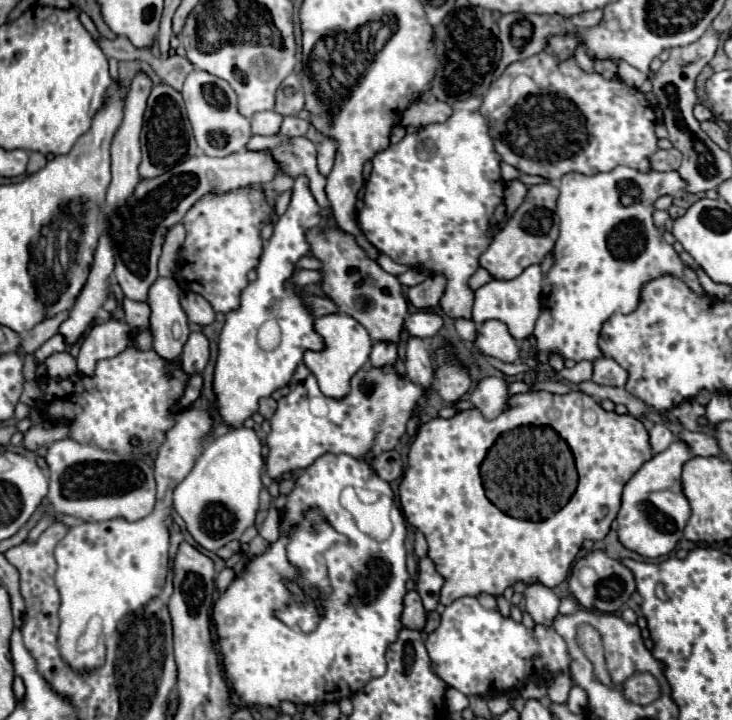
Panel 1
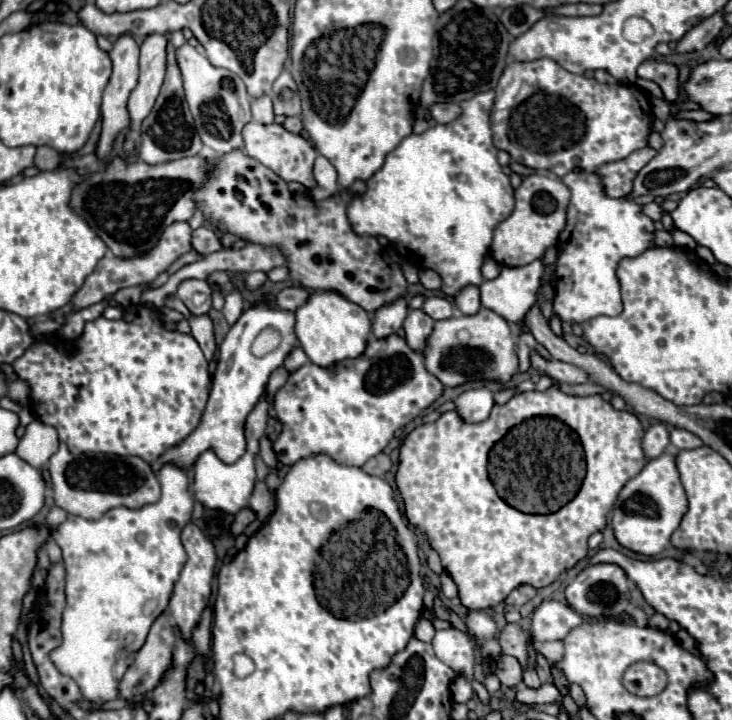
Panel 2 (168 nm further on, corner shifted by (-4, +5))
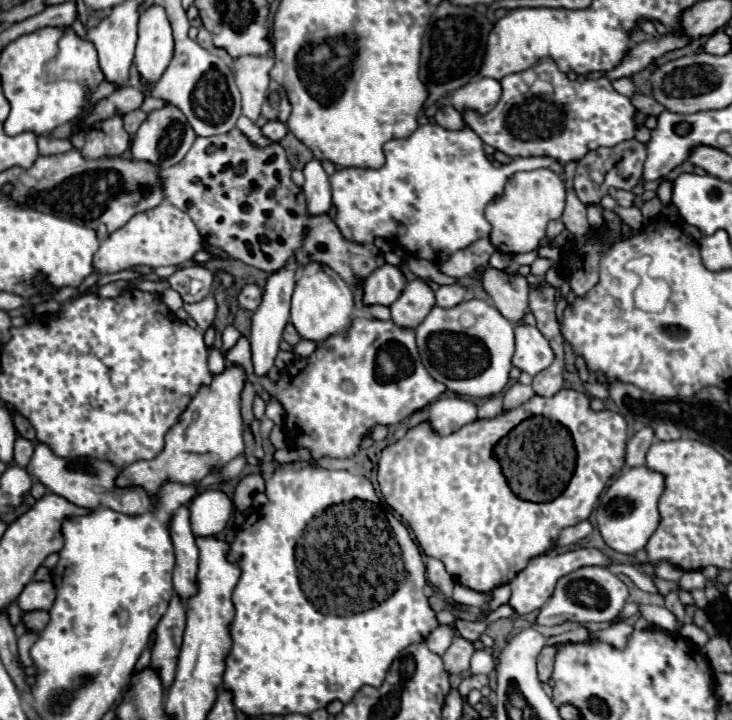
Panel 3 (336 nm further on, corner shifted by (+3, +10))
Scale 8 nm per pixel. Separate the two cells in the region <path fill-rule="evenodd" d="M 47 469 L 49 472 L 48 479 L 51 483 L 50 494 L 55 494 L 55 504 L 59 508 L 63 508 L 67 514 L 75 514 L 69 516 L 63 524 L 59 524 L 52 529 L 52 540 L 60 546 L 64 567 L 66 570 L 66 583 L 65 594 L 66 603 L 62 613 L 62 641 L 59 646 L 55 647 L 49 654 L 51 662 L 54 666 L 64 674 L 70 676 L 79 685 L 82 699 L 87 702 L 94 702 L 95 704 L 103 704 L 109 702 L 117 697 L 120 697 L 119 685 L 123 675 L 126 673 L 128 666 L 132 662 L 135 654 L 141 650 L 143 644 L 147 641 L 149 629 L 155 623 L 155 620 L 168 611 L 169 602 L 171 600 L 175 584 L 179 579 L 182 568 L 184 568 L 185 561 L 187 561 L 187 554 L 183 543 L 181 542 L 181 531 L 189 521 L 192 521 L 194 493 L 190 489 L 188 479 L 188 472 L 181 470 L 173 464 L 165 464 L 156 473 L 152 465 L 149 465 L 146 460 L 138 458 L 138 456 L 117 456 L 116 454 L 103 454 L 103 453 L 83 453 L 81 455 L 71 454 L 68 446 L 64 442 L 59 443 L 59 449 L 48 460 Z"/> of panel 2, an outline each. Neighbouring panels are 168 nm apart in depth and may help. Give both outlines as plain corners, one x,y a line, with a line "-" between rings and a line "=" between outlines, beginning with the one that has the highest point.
64,442
48,460
50,494
55,494
55,504
67,514
87,519
96,519
107,510
125,507
133,510
155,504
160,497
160,482
152,465
138,456
116,454
83,453
71,454
=
173,464
159,470
160,497
155,504
137,510
117,507
96,519
69,516
52,529
52,540
60,546
66,570
66,603
62,613
62,641
49,654
54,666
79,685
82,699
103,704
120,697
119,685
135,654
147,641
155,620
168,611
175,584
179,579
187,554
181,542
181,531
192,521
194,493
190,489
188,472

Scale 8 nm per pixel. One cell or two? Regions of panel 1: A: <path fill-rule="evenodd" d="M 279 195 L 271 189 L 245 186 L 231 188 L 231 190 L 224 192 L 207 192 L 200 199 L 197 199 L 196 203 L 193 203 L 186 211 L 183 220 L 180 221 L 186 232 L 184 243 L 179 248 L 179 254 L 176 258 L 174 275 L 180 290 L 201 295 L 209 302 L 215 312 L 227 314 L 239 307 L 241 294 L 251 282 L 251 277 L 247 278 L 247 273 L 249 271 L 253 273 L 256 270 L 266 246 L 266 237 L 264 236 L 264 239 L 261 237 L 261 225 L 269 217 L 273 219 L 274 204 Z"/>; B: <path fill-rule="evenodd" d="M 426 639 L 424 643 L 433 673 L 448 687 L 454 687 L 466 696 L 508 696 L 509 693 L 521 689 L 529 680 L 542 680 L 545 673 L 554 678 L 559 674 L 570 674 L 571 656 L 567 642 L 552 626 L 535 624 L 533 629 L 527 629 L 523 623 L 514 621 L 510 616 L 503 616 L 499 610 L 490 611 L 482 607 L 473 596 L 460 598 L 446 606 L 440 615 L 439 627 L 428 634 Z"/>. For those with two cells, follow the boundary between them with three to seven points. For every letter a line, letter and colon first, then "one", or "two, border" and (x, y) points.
A: one
B: one

